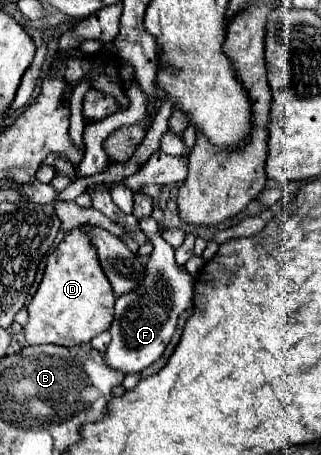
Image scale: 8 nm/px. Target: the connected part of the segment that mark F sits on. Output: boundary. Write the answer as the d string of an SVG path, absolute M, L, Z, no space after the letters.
M149 216L139 222L141 230L145 232L147 240L155 246L149 264L147 264L147 276L141 284L141 288L135 288L133 292L119 296L115 302L115 318L111 324L111 344L103 352L105 362L109 368L121 372L123 376L139 374L147 366L151 366L169 344L175 326L177 316L193 304L193 278L187 272L181 272L173 258L173 248L161 238L159 224Z

